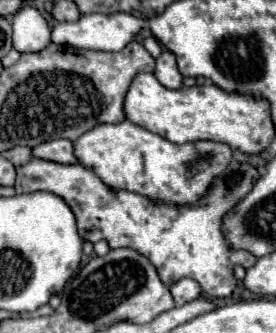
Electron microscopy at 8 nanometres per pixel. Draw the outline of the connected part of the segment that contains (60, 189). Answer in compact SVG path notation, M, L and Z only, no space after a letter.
M32 159L38 163L24 163L16 167L16 193L48 191L62 197L78 221L78 233L84 241L96 243L106 239L110 249L128 247L152 261L160 281L172 285L182 277L190 277L200 283L202 293L208 297L230 297L236 287L232 275L234 265L252 267L256 257L248 251L230 251L220 231L222 217L254 187L258 171L248 163L232 161L232 165L214 181L206 199L190 207L158 205L142 195L130 191L116 191L104 185L90 169L74 163L62 165L44 159Z

